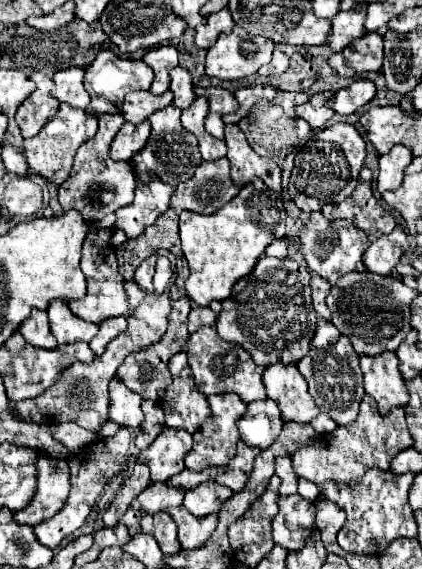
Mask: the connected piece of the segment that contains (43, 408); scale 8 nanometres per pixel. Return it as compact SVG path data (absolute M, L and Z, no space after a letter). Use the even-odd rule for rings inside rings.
M138 270L136 274L138 278L142 278L142 282L138 284L148 292L144 300L140 302L140 306L126 316L128 330L120 334L118 338L114 338L102 356L94 358L92 362L74 362L72 366L62 370L60 378L56 378L52 388L48 388L44 394L30 398L30 400L16 402L16 412L24 422L36 422L36 424L46 424L46 426L60 424L60 422L76 422L78 426L92 430L92 432L98 432L102 428L102 424L108 420L108 382L116 374L118 366L124 362L128 354L140 352L142 348L156 344L164 336L166 326L168 326L168 314L170 314L168 294L154 294L152 284L150 280L144 280L142 270Z

